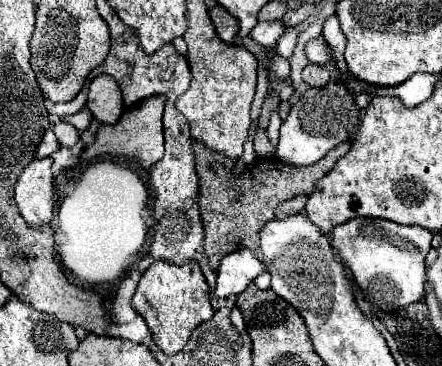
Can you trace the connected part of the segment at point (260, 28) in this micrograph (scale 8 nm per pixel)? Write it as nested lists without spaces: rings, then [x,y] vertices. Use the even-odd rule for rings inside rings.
[[[270,21],[270,23],[258,23],[250,31],[250,37],[264,47],[276,47],[276,41],[282,33],[284,33],[282,21]]]

